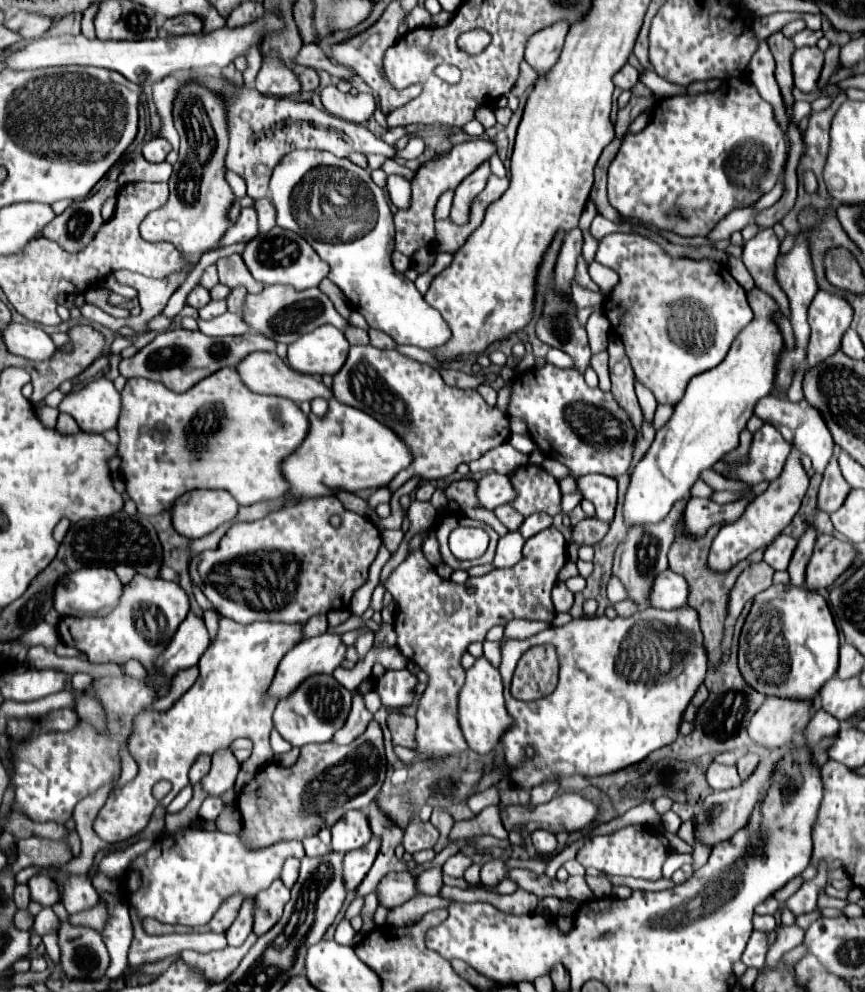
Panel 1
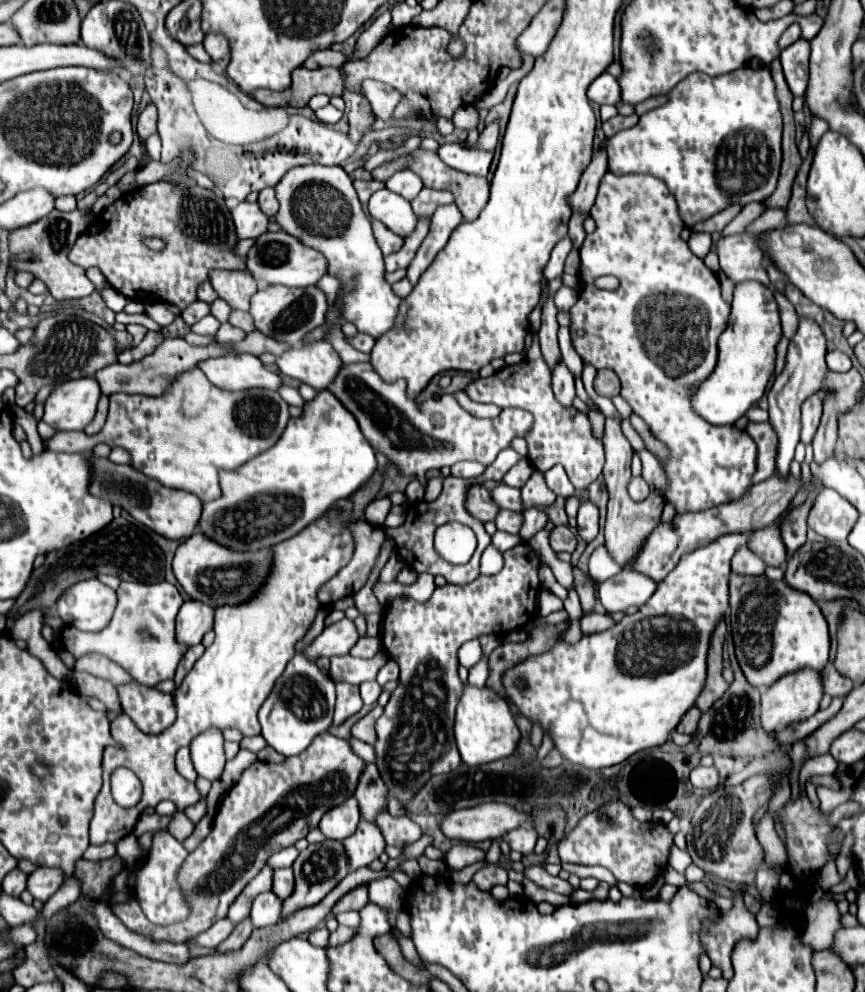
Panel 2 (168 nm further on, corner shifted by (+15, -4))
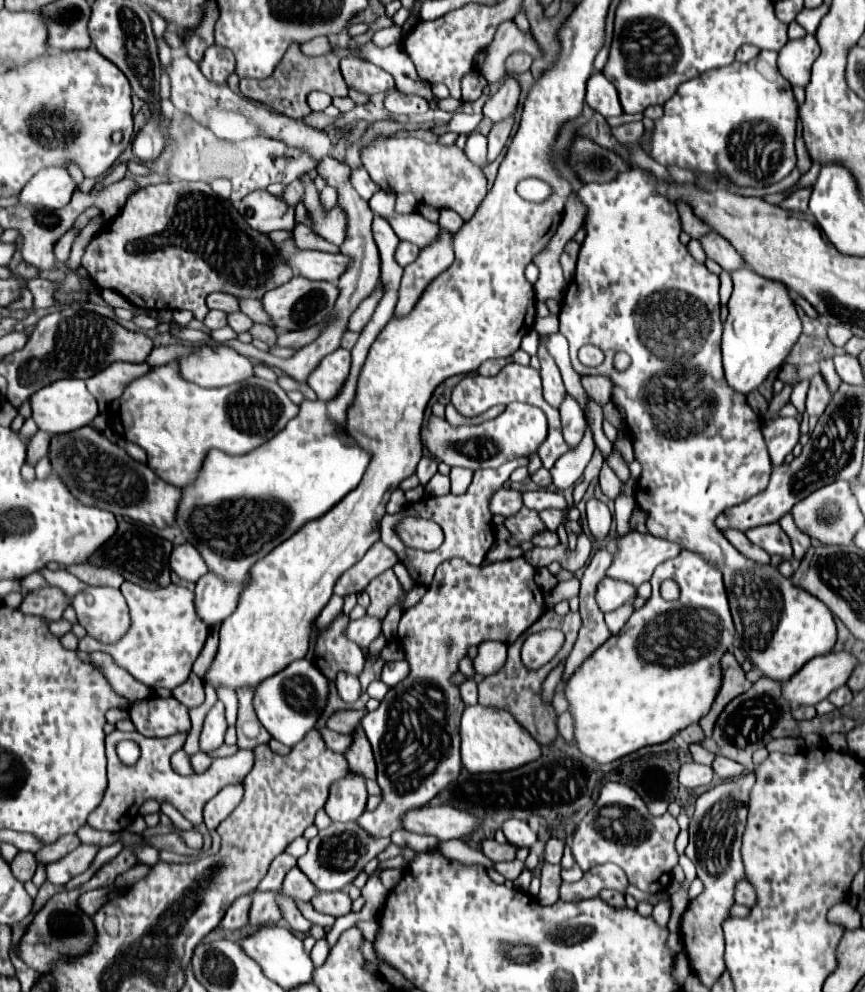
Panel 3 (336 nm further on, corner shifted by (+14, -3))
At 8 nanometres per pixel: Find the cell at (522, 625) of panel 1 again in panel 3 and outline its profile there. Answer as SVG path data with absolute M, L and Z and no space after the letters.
M465 680L461 684L461 698L465 704L477 704L477 682Z

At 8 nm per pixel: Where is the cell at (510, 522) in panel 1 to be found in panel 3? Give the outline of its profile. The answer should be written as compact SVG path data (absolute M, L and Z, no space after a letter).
M523 508L515 516L505 518L505 526L513 534L513 538L508 541L509 545L517 547L520 547L527 540L531 540L533 534L537 534L539 530L545 528L539 514L535 510L529 510L529 508Z

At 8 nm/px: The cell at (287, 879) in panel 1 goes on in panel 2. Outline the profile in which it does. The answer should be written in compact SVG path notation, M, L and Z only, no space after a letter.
M290 867L274 871L274 887L272 887L272 891L280 899L288 899L288 895L292 895L292 891L294 891L294 875L292 875Z

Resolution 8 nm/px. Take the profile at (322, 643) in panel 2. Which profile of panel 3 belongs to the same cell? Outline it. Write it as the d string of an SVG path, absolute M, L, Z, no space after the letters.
M363 616L361 620L349 620L345 628L345 636L359 644L361 648L367 648L377 636L381 634L381 620Z

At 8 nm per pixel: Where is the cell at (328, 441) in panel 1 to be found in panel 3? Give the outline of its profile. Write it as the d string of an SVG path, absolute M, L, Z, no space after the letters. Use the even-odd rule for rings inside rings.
M379 216L373 220L373 238L381 254L381 282L385 294L351 350L351 372L339 394L327 402L303 400L299 414L289 420L277 436L249 454L229 456L221 450L211 450L197 482L183 490L177 524L209 566L209 574L195 586L195 610L209 628L223 622L235 610L237 594L247 580L249 568L295 534L305 522L329 512L361 482L371 462L371 454L345 432L345 422L349 404L355 400L361 366L373 340L393 316L403 276L403 268L393 260L399 238L389 222ZM271 498L277 502L263 502Z

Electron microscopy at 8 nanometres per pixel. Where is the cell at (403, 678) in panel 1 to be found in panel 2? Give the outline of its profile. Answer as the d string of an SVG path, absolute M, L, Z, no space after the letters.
M390 659L390 661L380 669L380 673L378 673L378 683L384 685L384 683L388 683L388 681L392 681L392 679L398 679L398 675L400 675L398 663L396 663L394 659Z

